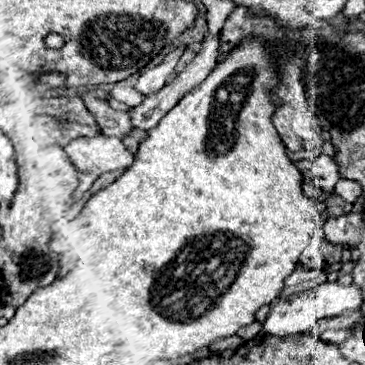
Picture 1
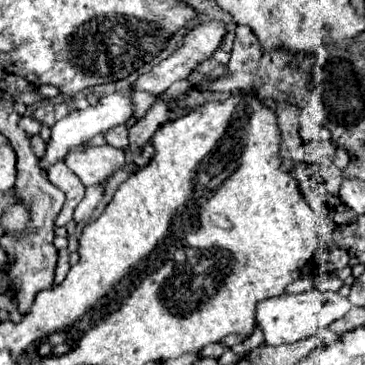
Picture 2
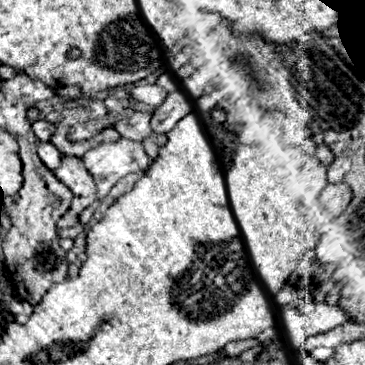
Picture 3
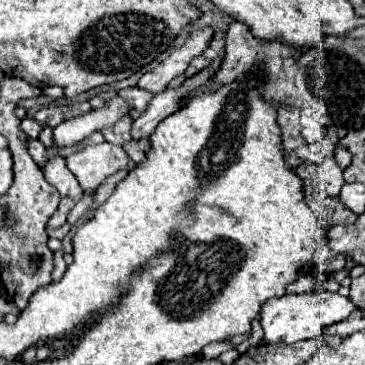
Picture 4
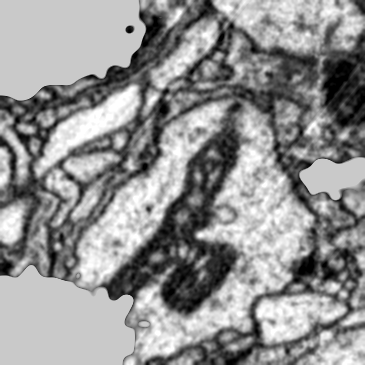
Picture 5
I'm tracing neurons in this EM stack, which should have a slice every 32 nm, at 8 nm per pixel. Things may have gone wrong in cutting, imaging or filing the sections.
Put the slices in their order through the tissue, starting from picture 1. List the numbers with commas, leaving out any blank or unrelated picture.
1, 3, 4, 2, 5

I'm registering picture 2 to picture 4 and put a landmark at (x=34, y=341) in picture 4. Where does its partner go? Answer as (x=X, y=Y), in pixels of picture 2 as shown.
(x=35, y=339)

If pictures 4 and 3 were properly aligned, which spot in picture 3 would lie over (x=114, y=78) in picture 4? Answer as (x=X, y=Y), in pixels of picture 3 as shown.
(x=131, y=77)

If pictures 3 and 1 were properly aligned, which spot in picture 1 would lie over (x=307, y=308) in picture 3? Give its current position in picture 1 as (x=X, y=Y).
(x=319, y=290)

